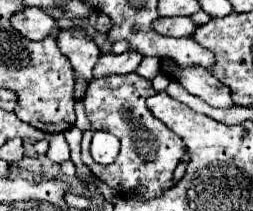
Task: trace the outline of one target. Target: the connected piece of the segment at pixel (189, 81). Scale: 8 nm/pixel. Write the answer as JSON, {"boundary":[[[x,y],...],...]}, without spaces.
{"boundary":[[[163,57],[161,59],[163,67],[171,67],[171,77],[175,77],[175,81],[179,81],[189,93],[201,97],[205,103],[213,105],[213,107],[227,107],[233,105],[231,101],[231,93],[229,89],[209,73],[209,69],[193,65],[193,67],[181,67],[177,65],[171,57]]]}

